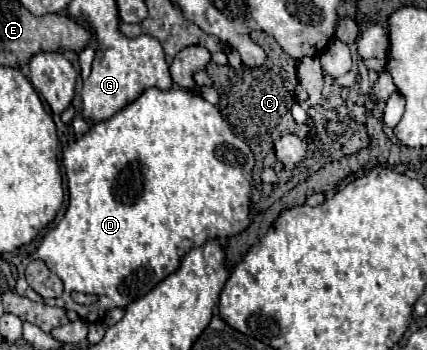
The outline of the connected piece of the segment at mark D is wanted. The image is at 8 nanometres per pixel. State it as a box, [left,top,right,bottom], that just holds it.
[16,89,254,323]

